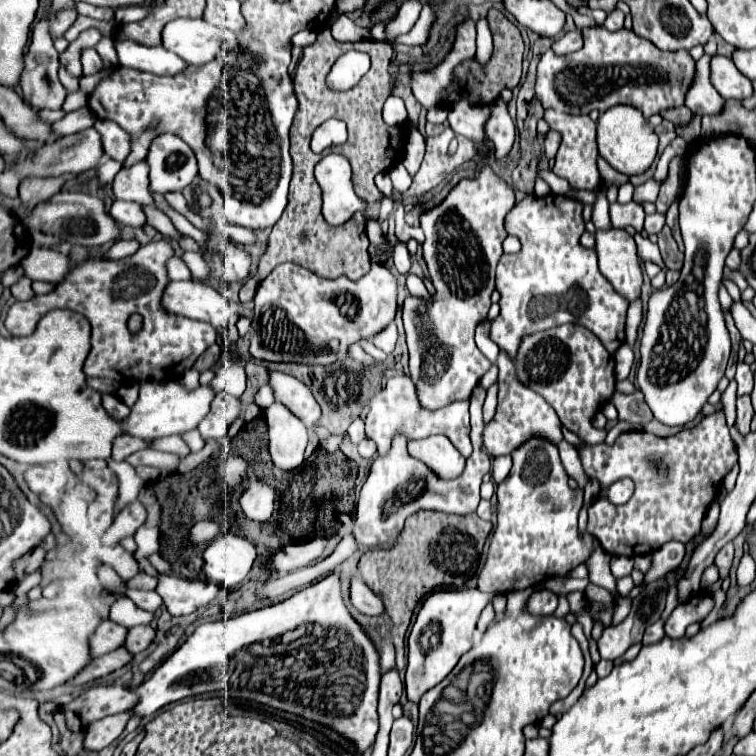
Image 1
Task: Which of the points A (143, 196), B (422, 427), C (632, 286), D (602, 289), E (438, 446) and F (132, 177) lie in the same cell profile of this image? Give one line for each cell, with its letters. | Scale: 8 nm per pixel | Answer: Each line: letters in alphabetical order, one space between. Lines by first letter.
A F
B
C
D
E

